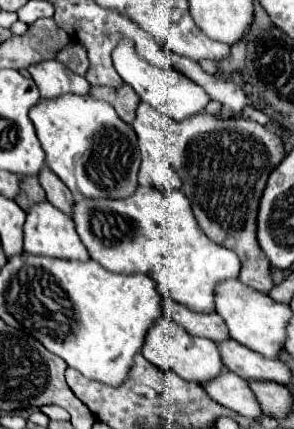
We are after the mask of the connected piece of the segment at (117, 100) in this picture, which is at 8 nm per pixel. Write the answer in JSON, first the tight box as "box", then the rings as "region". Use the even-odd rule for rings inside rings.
{"box":[90,85,140,123],"region":[[[122,85],[118,89],[114,87],[92,87],[90,95],[94,95],[96,99],[104,99],[110,105],[114,105],[116,113],[120,119],[124,119],[126,123],[132,123],[136,117],[136,107],[140,103],[136,91],[130,85]]]}

